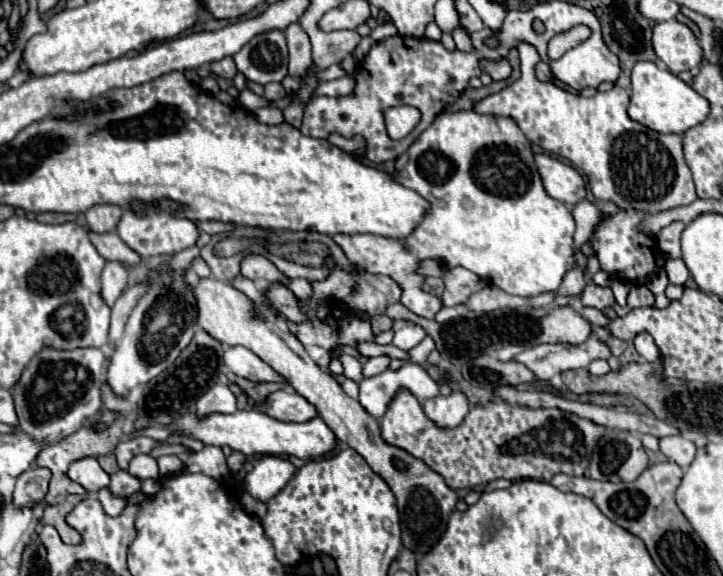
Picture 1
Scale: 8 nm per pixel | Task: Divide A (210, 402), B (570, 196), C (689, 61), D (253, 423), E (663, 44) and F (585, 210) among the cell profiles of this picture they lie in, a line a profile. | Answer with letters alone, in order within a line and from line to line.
A
B
C E
D
F

